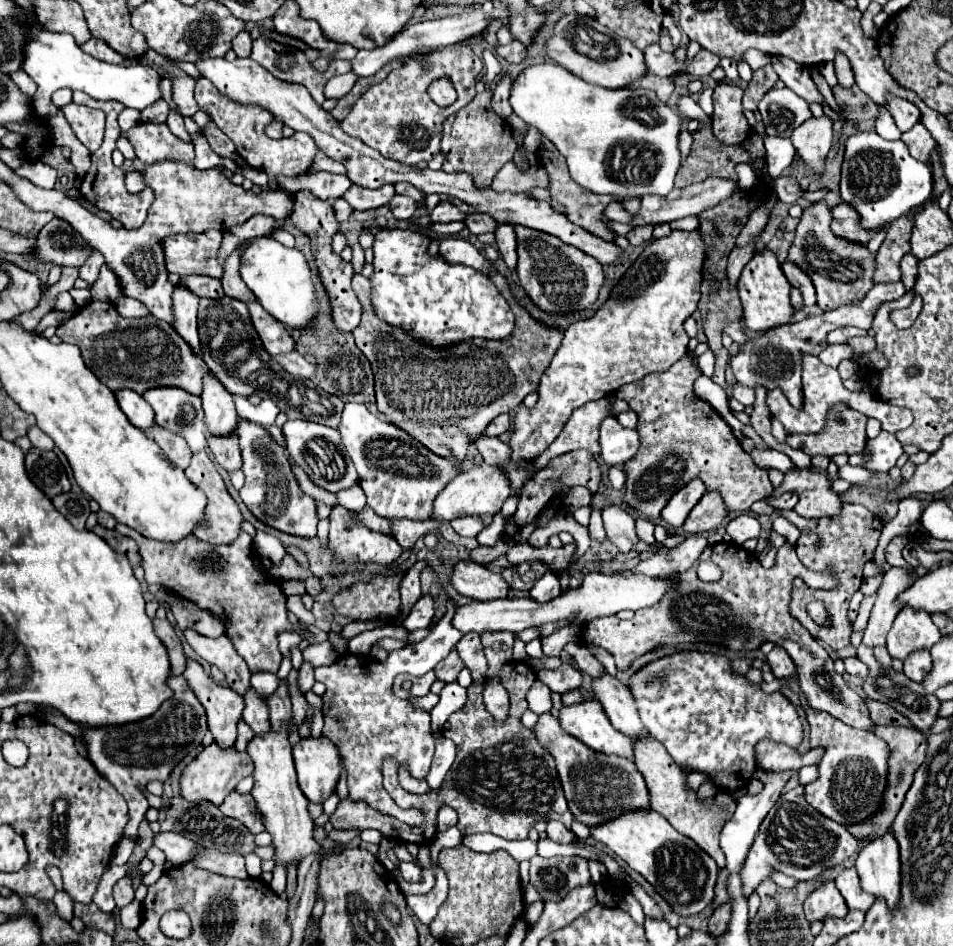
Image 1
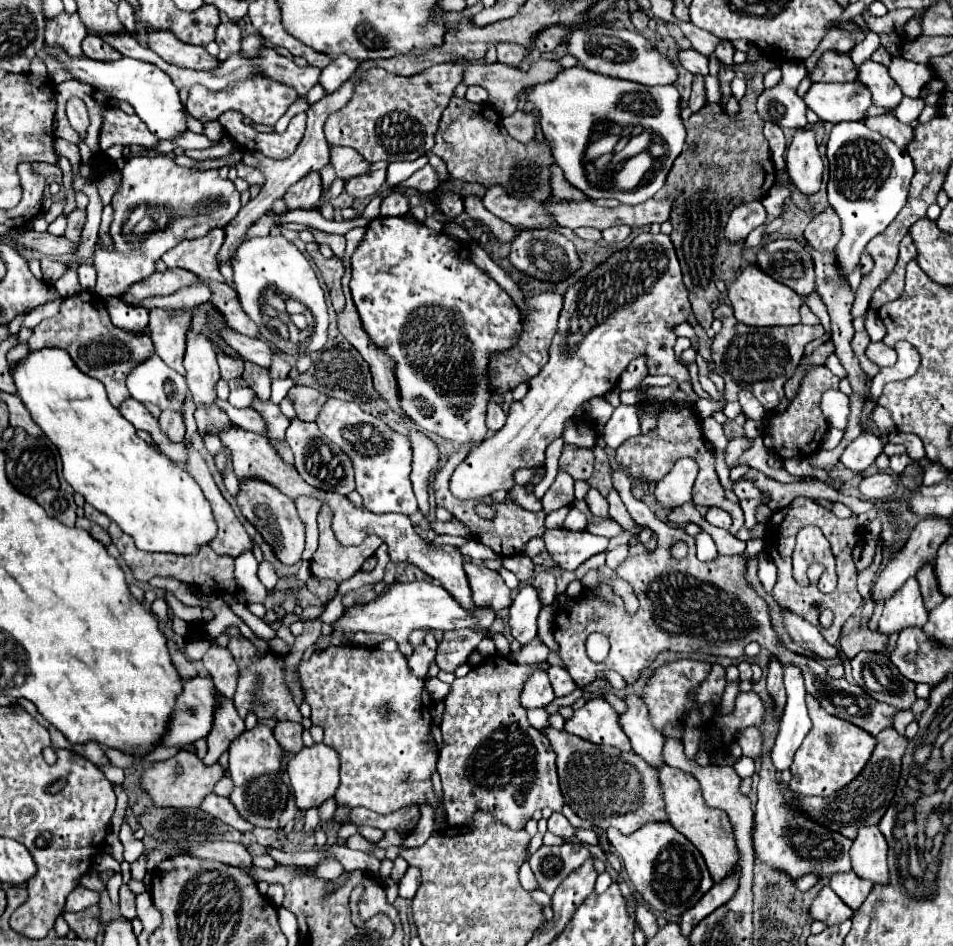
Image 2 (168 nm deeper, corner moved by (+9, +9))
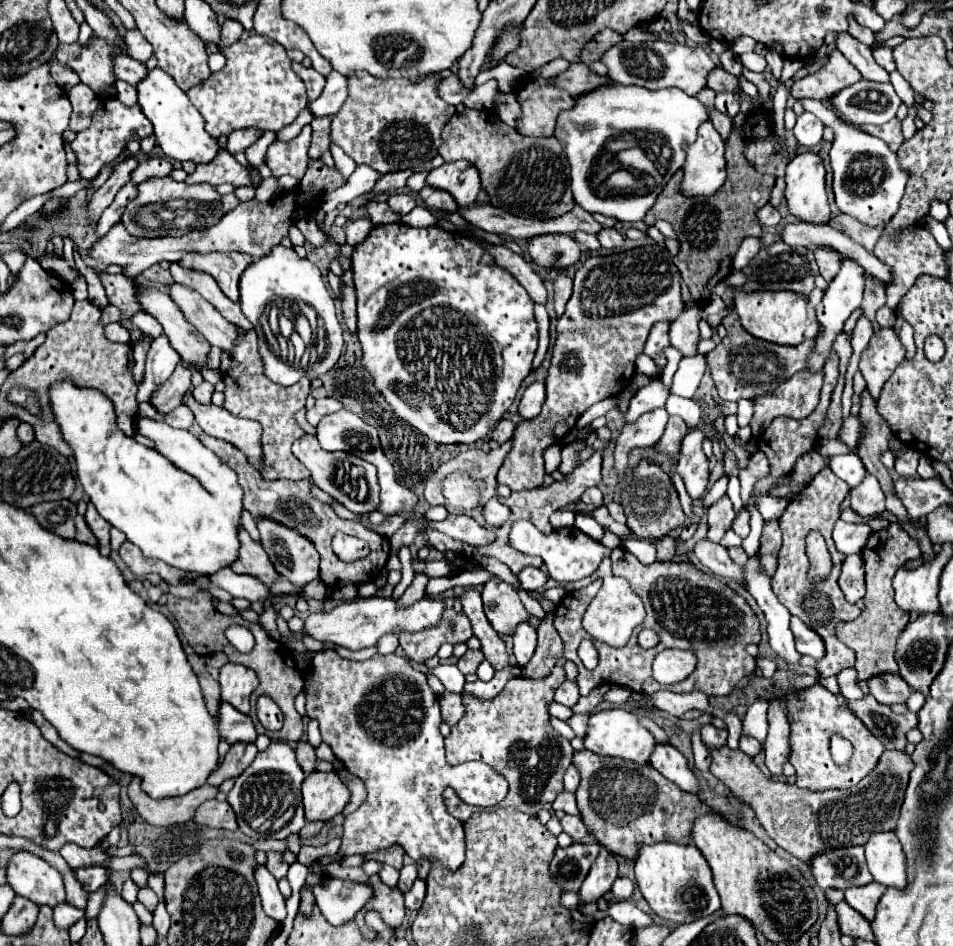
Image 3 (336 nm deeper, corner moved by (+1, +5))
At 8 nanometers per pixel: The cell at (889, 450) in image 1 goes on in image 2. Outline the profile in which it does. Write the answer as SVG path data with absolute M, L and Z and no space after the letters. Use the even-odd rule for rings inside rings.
M862 432L854 442L846 446L846 450L840 456L840 462L854 474L860 474L876 460L880 452L882 452L882 442L878 442L874 434Z

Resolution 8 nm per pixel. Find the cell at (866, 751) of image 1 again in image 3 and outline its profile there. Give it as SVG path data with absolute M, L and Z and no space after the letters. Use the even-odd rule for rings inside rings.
M812 684L804 690L788 694L788 718L790 718L790 762L796 768L796 786L812 792L830 788L850 788L858 784L866 774L874 770L878 758L884 752L882 742L866 730L866 726L846 708L846 700L840 694L828 692L820 684ZM832 734L848 738L854 746L854 756L850 764L836 764L828 750L828 740Z

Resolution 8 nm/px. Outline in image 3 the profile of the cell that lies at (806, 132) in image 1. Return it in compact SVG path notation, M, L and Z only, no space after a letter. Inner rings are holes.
M814 152L796 154L786 168L786 202L790 214L812 222L828 224L830 208L824 188L824 160Z

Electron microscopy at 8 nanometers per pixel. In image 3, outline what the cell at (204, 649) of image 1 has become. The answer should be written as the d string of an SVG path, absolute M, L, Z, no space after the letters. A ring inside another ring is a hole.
M226 662L220 668L218 682L220 682L220 688L222 688L222 700L230 702L236 710L248 714L248 710L250 710L250 694L260 684L254 670L242 666L242 664Z

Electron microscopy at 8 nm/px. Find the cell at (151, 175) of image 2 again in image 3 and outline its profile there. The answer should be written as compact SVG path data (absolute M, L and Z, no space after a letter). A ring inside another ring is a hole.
M170 176L148 178L142 184L138 184L136 190L138 194L130 204L126 204L120 222L132 236L142 236L142 238L176 236L176 232L182 236L196 228L206 230L206 226L212 226L226 212L234 210L240 204L236 194L222 196L216 192L216 188L206 186L204 182L186 184L186 182L176 182Z

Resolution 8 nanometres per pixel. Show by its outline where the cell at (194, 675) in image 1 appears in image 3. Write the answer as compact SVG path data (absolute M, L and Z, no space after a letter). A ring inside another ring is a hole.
M236 742L230 746L228 754L224 756L222 764L218 766L218 770L214 770L214 774L210 774L208 784L212 786L220 786L226 778L232 776L240 776L242 770L248 768L248 764L254 760L256 756L256 744L254 742L246 742L246 746L242 746L242 742Z

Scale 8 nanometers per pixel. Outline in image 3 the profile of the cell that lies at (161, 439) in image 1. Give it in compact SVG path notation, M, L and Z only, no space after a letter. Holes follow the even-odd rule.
M182 404L182 406L174 408L170 414L166 414L164 420L166 420L172 428L190 430L190 426L194 424L194 414L192 414L192 410L190 410L186 404Z

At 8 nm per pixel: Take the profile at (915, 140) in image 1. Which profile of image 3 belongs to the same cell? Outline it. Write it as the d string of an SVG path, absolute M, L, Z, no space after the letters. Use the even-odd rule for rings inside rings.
M892 118L890 122L882 124L882 126L860 126L864 132L882 138L894 152L902 146L904 136L902 136L902 122L898 118Z

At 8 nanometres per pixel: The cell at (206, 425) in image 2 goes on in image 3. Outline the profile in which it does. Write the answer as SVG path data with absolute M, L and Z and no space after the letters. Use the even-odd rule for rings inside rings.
M202 382L198 388L194 388L192 396L198 398L202 404L212 404L212 392L214 392L214 386L210 382Z

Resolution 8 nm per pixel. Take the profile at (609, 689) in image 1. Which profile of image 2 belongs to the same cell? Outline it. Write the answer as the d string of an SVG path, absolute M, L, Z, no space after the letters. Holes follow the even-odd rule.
M628 696L626 704L628 710L620 716L620 724L632 742L632 750L642 756L650 766L664 766L666 762L662 758L662 750L666 738L652 726L644 700L638 696Z

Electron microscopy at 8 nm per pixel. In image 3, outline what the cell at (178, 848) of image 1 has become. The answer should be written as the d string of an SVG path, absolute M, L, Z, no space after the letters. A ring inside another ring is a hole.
M256 866L254 878L258 884L258 892L262 898L264 912L268 916L272 916L274 920L282 922L286 918L286 898L280 894L280 890L276 886L276 878L266 870L266 866Z

